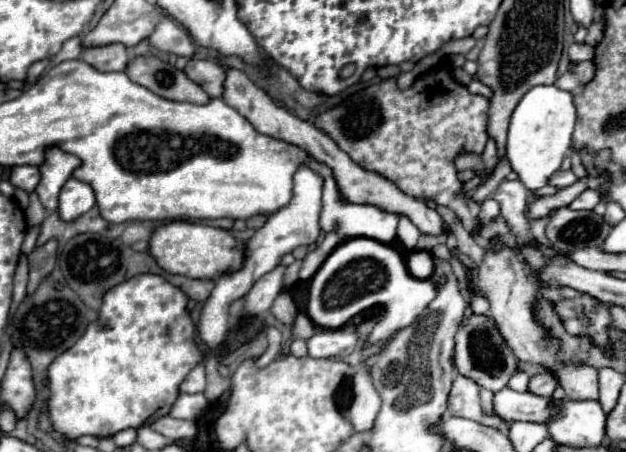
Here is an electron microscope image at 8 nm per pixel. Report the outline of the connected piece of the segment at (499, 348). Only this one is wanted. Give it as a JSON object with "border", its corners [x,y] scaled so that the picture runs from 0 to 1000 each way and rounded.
{"border":[[[752,697],[752,706],[740,710],[733,723],[733,741],[727,741],[727,808],[736,830],[759,838],[768,856],[784,865],[800,865],[810,856],[816,825],[823,821],[819,777],[810,768],[788,706],[778,697]]]}

